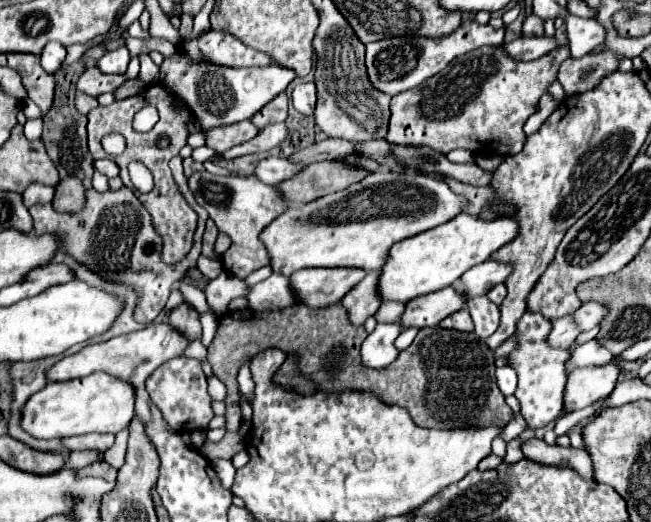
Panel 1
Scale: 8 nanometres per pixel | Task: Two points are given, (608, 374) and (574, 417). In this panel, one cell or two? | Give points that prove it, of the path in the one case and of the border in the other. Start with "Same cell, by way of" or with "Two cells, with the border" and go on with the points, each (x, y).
Two cells, with the border (566, 413), (590, 407), (591, 405), (593, 405), (594, 402), (597, 402), (598, 400), (601, 400), (605, 397), (609, 397)

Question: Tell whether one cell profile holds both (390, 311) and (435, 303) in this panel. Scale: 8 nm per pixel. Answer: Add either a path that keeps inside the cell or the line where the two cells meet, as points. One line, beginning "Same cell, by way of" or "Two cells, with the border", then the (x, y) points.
Two cells, with the border (400, 323), (401, 315), (403, 315), (407, 303)

